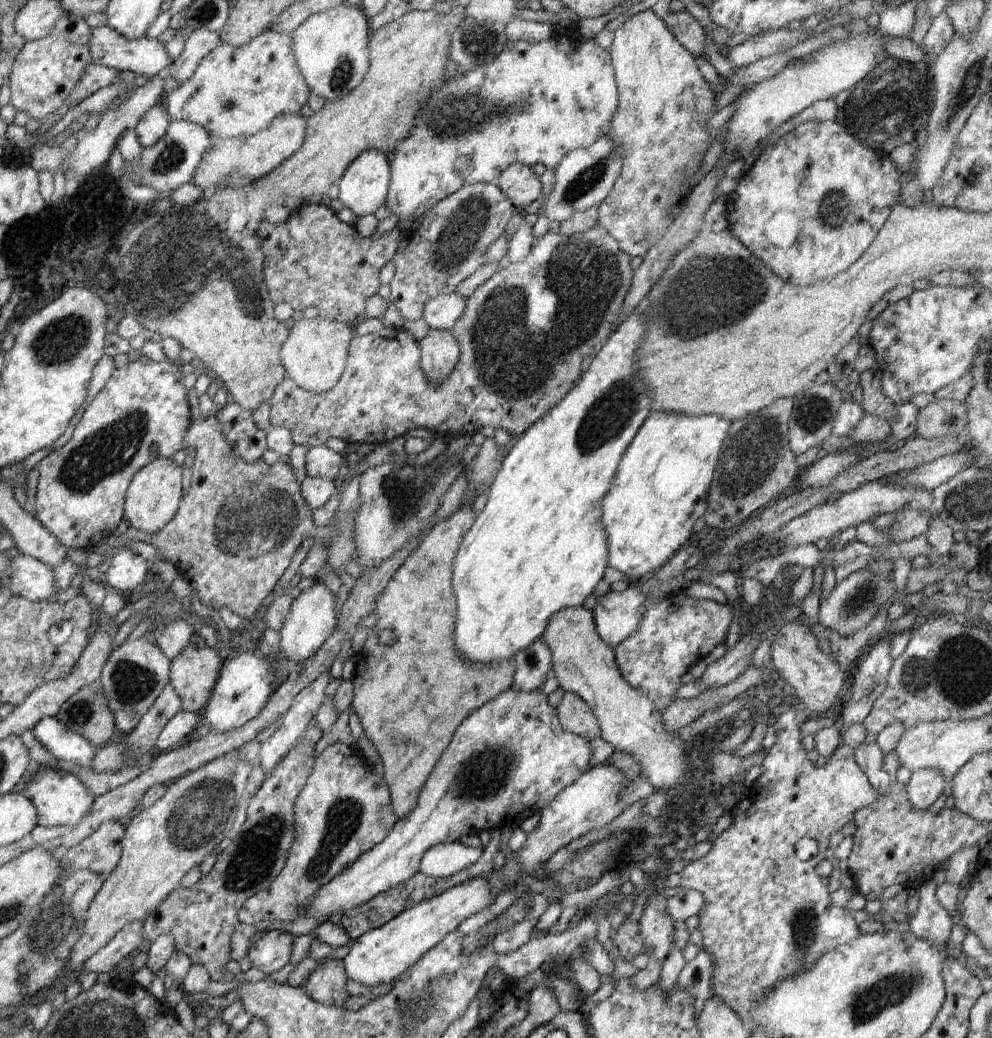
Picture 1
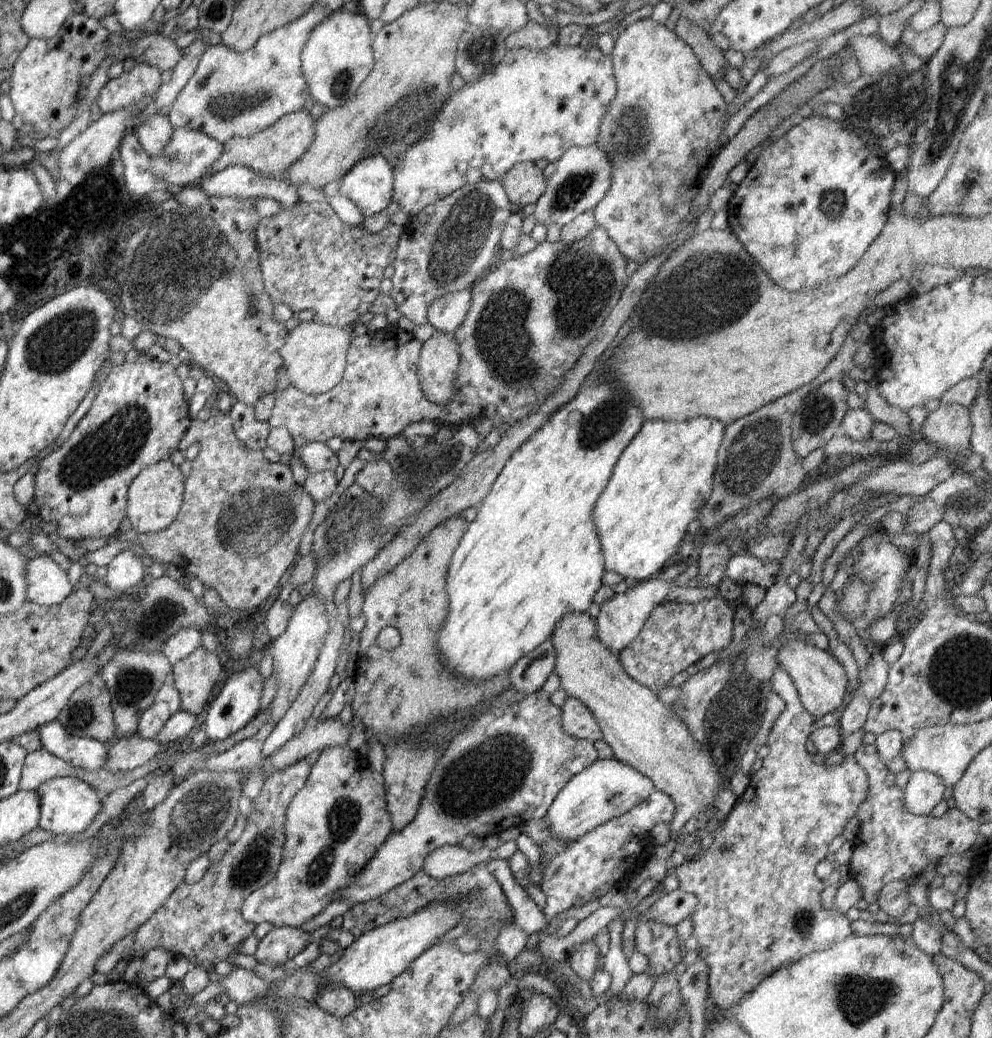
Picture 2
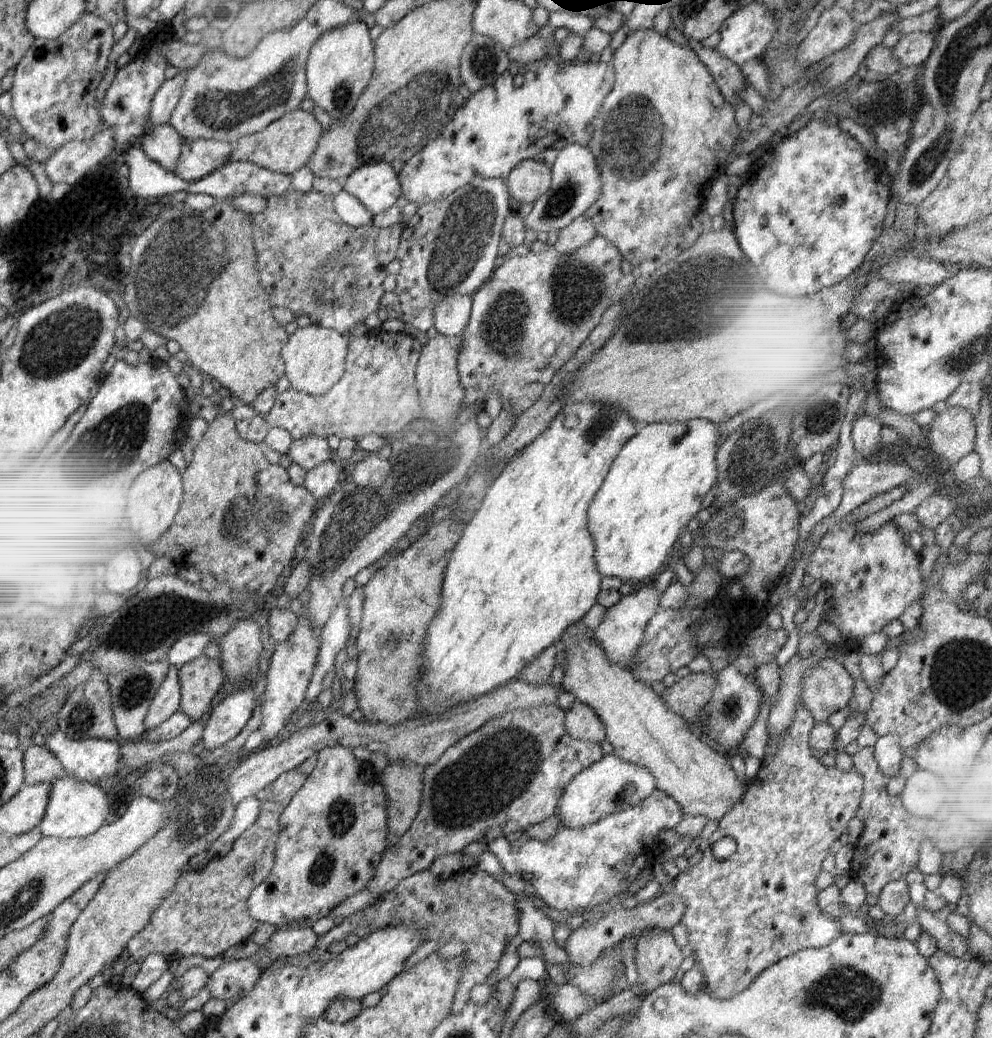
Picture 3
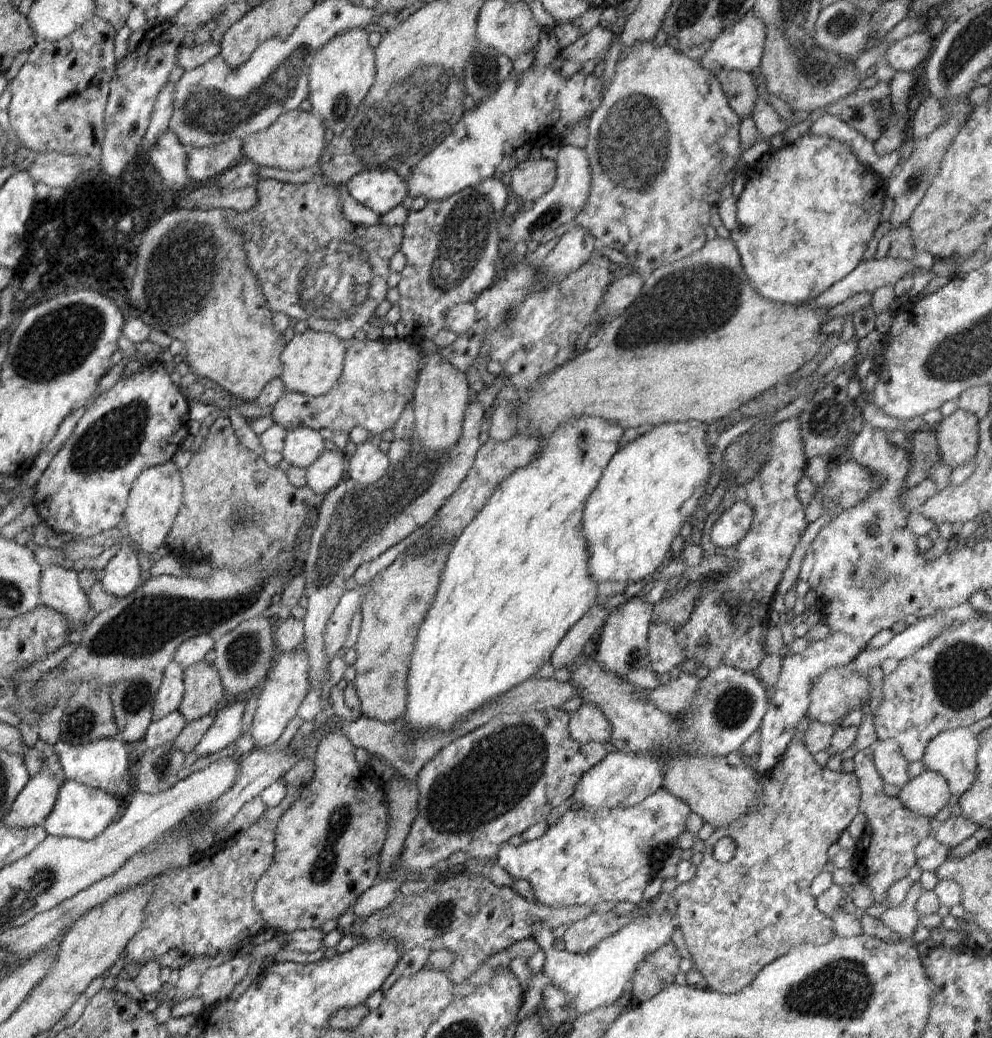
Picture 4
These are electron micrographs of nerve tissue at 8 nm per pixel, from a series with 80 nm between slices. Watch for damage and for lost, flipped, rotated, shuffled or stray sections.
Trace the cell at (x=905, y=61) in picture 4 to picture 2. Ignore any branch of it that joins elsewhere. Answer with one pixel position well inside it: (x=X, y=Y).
(x=926, y=44)

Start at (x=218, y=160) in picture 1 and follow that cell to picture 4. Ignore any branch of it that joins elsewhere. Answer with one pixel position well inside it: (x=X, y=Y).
(x=296, y=140)

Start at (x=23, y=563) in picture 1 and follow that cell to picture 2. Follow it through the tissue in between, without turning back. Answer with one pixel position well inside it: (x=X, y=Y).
(x=46, y=585)

